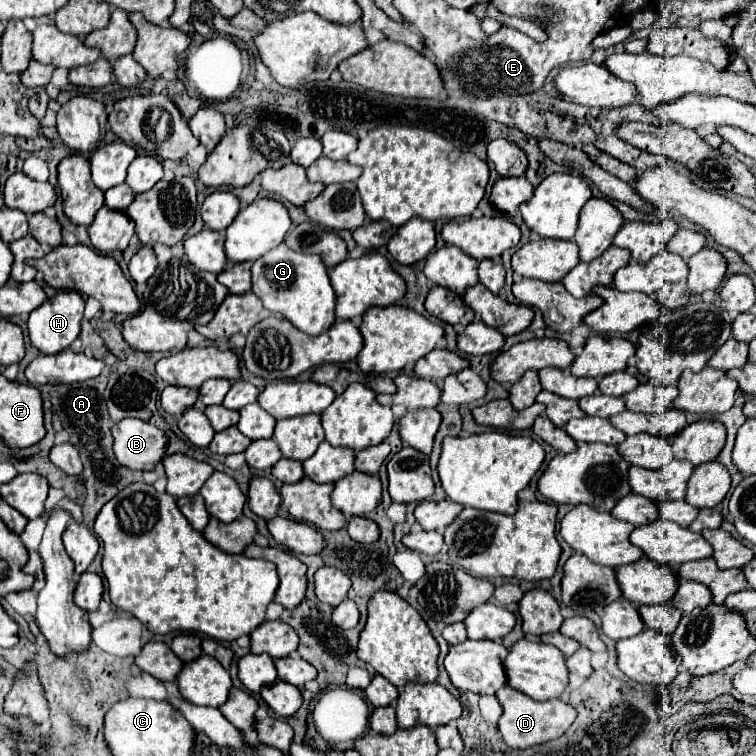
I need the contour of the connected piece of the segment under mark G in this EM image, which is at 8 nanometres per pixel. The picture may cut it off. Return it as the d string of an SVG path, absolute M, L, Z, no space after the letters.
M279 244L265 256L253 262L253 292L271 312L279 312L291 320L295 328L317 336L335 322L335 292L327 278L327 268L317 256L293 252Z

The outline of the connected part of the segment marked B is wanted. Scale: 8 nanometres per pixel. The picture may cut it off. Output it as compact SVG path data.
M125 418L113 426L115 458L131 470L153 470L165 456L167 436L163 430L137 420Z

